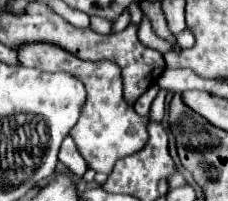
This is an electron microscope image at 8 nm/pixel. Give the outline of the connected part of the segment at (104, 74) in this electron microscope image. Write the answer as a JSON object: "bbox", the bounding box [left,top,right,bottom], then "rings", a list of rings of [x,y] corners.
{"bbox":[18,43,144,173],"rings":[[[32,43],[18,49],[18,59],[24,67],[34,67],[40,71],[66,71],[74,77],[78,77],[88,95],[86,103],[82,107],[82,115],[74,129],[70,131],[80,155],[84,157],[88,169],[96,173],[110,173],[114,163],[126,155],[132,155],[140,147],[144,147],[144,119],[138,117],[133,105],[124,103],[122,99],[122,77],[120,67],[112,61],[82,61],[74,55],[68,55],[68,51],[62,51],[60,47],[48,47],[48,43]]]}

